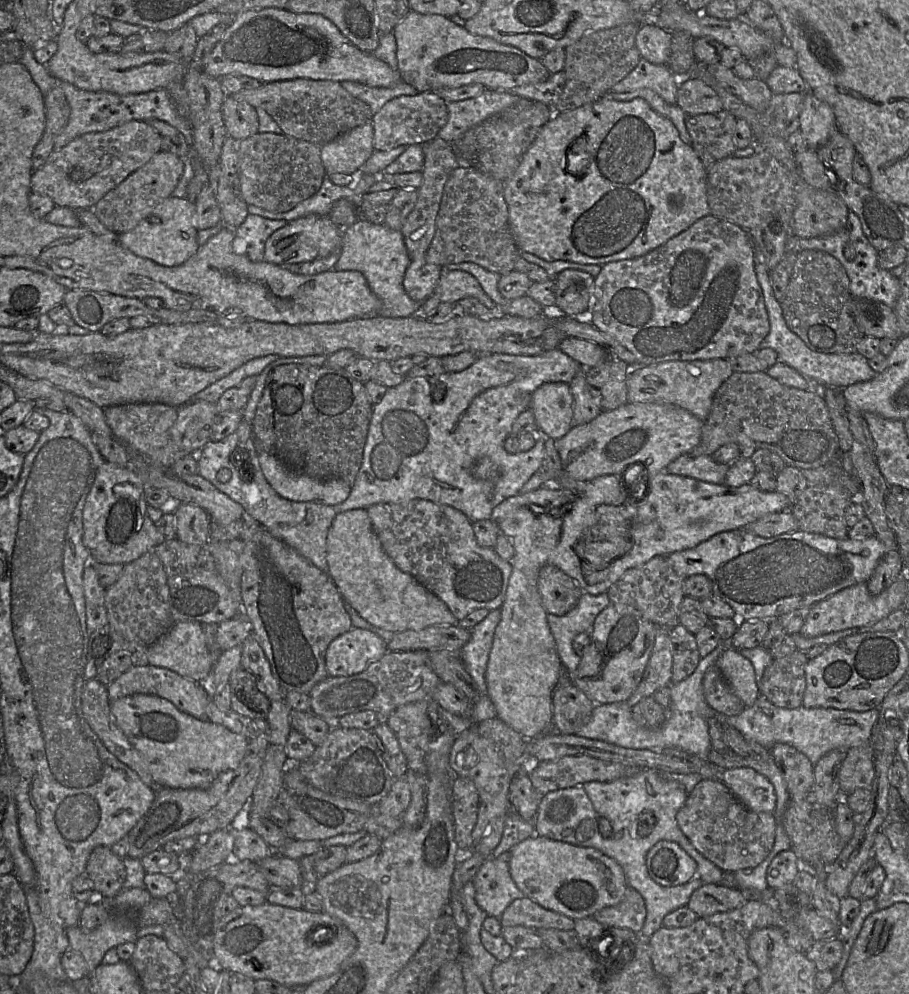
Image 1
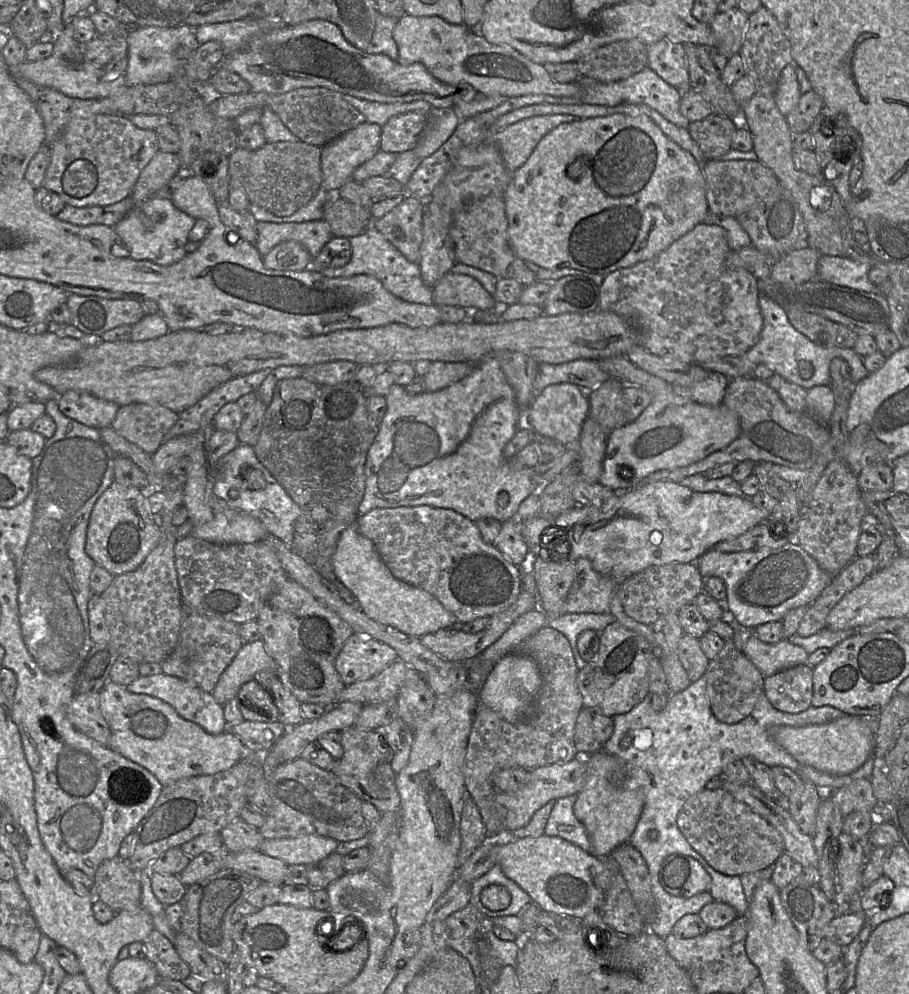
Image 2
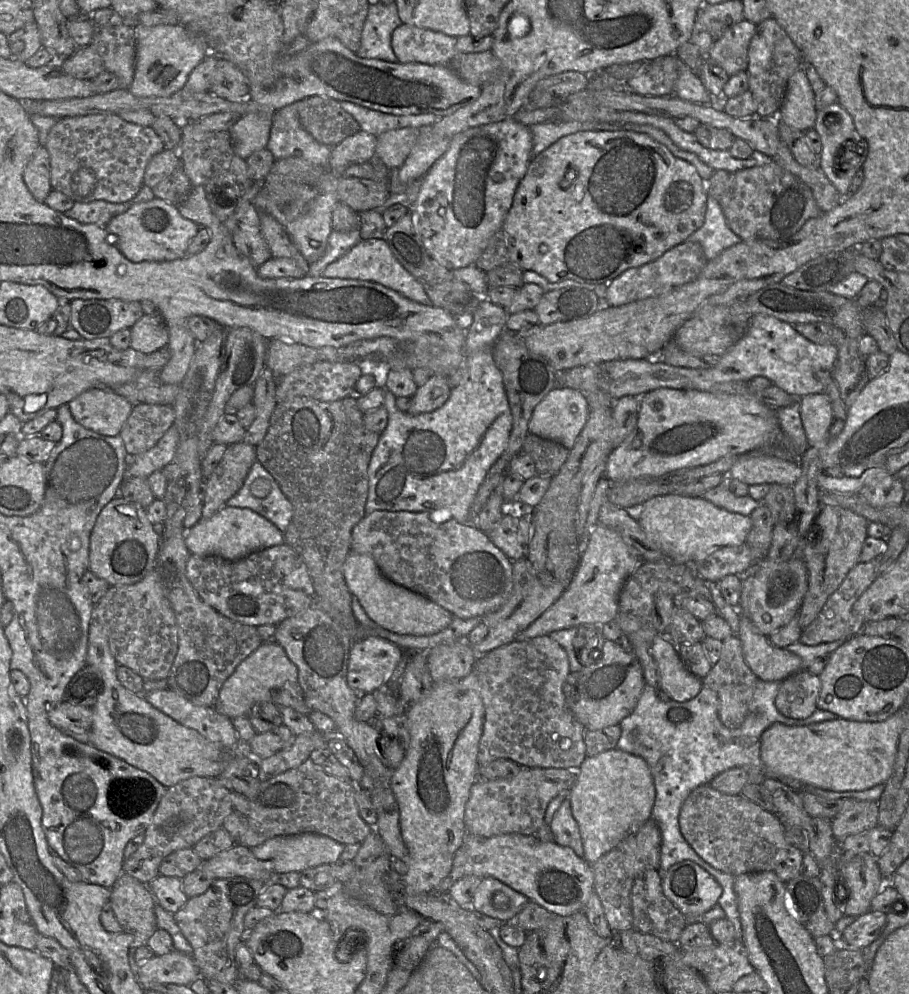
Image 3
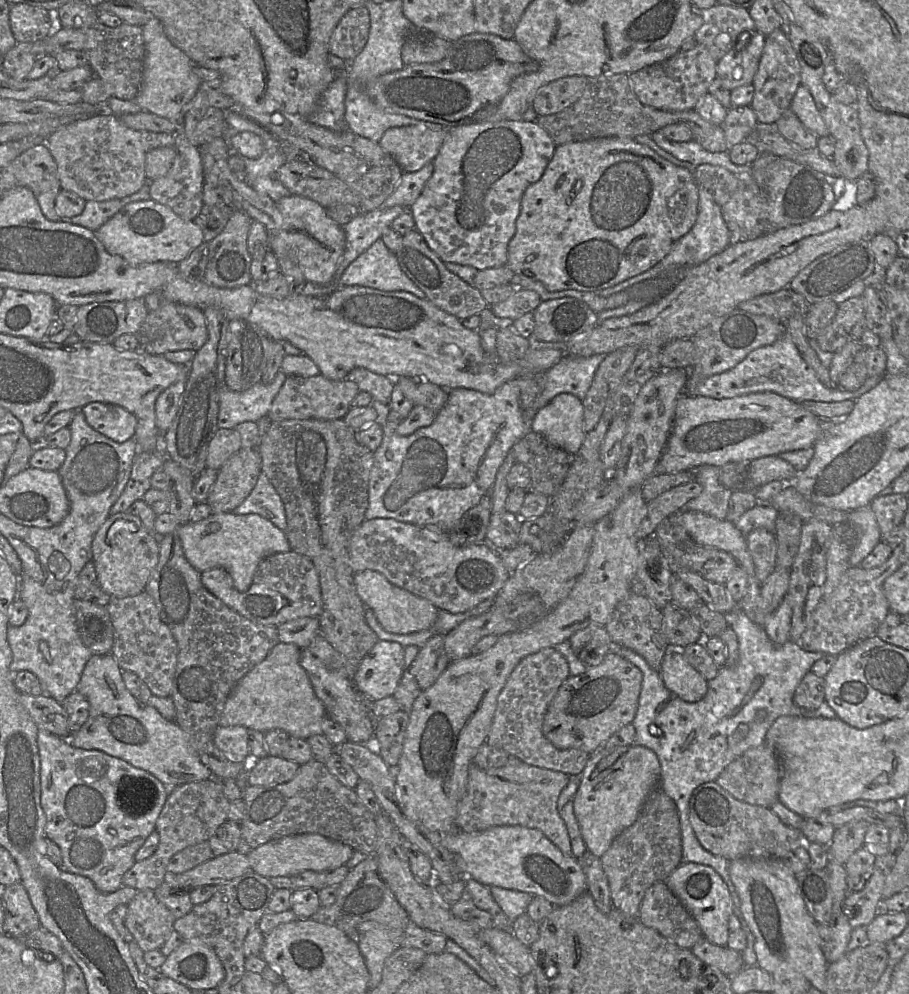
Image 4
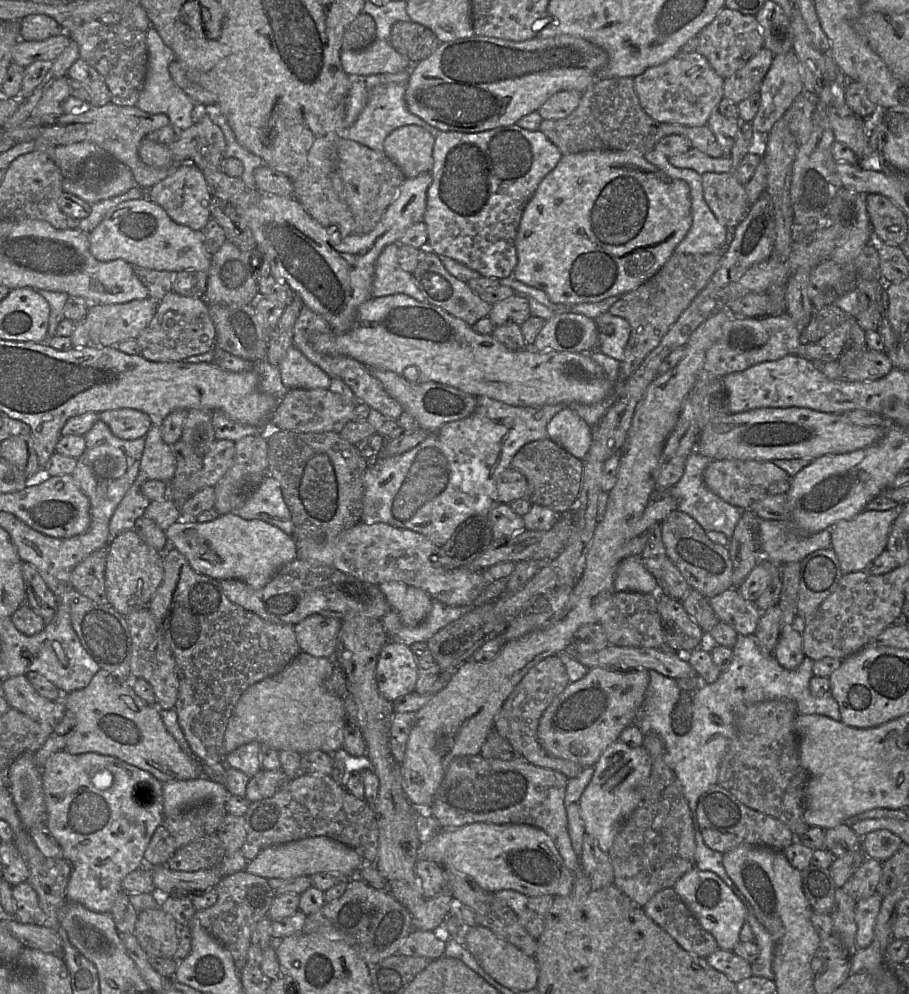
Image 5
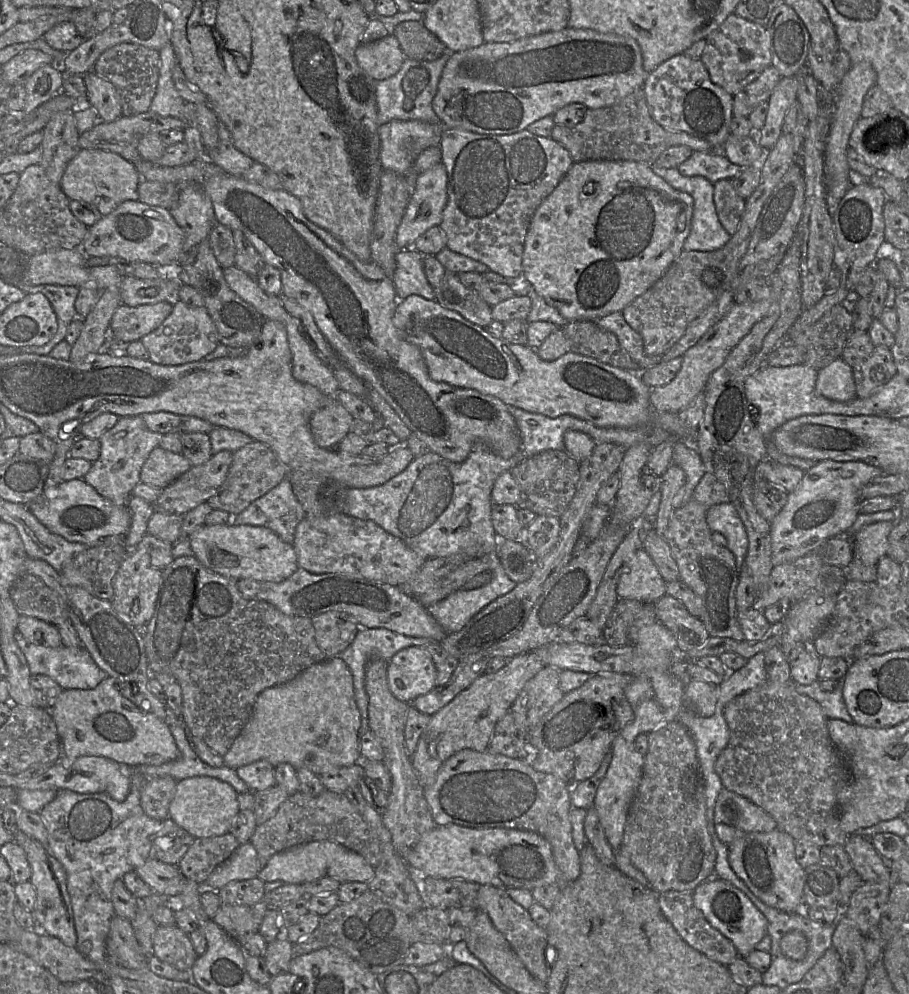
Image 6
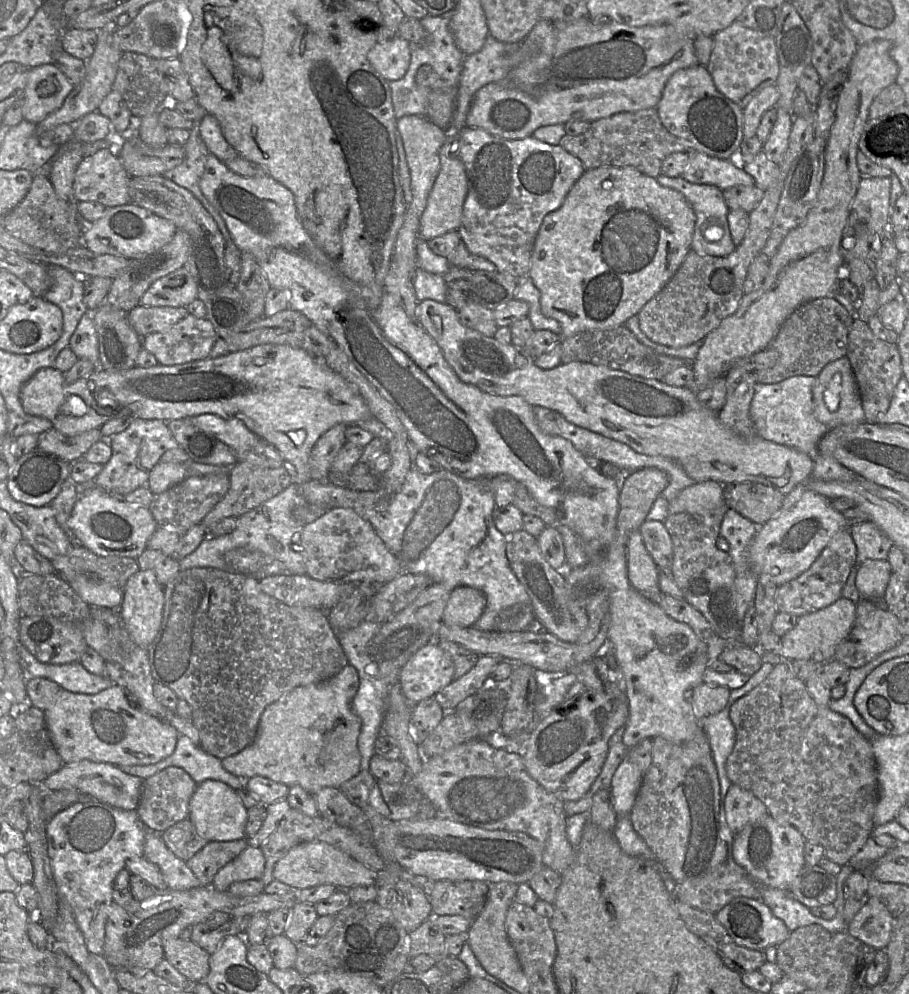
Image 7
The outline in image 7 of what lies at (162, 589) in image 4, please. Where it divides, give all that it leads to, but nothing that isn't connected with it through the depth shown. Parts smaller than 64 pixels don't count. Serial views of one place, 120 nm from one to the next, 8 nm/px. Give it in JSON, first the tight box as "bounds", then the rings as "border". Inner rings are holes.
{"bounds":[147,567,349,760],"border":[[[207,567],[180,570],[176,577],[166,584],[161,624],[156,637],[147,650],[155,682],[169,687],[179,699],[187,701],[192,709],[191,721],[200,735],[201,748],[220,760],[240,752],[253,742],[261,715],[268,705],[276,702],[298,686],[317,684],[334,677],[349,664],[337,633],[329,624],[326,611],[312,607],[288,606],[264,593],[259,587],[259,579],[254,576]]]}

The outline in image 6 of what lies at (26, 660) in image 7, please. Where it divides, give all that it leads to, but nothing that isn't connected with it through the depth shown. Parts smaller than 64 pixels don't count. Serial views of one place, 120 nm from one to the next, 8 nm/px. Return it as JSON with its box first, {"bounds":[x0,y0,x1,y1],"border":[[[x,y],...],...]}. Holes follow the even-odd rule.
{"bounds":[15,632,108,690],"border":[[[19,632],[15,634],[15,640],[24,654],[29,670],[32,675],[46,675],[52,678],[63,690],[69,689],[93,689],[108,677],[108,674],[101,670],[84,647],[60,646],[56,648],[35,645],[24,638]]]}

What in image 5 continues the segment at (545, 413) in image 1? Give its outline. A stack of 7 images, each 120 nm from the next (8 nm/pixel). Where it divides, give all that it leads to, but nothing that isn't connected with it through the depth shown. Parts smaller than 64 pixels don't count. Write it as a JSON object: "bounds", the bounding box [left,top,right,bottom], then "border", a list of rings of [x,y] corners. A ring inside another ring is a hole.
{"bounds":[547,405,593,461],"border":[[[567,405],[550,420],[547,433],[548,439],[582,461],[593,440],[592,428]]]}

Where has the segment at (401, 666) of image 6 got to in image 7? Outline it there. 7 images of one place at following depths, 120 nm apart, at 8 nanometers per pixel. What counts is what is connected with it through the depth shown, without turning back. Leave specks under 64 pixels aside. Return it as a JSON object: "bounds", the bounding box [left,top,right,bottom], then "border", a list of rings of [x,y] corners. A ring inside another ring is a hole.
{"bounds":[399,643,454,704],"border":[[[437,643],[419,649],[402,668],[399,687],[411,704],[433,698],[454,681],[454,663]]]}

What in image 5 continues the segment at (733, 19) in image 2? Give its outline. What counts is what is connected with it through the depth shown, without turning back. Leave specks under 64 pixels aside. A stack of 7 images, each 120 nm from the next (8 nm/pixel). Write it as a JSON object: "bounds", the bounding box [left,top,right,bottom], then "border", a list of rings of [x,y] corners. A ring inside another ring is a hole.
{"bounds":[724,47,773,105],"border":[[[763,47],[734,74],[724,79],[724,97],[735,105],[752,94],[759,93],[773,59],[773,53]]]}

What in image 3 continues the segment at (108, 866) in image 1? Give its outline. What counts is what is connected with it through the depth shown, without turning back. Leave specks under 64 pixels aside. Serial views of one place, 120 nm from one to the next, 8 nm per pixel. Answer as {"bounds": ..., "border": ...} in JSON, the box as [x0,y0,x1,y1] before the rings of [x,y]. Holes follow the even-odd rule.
{"bounds":[109,873,158,947],"border":[[[122,873],[111,888],[109,904],[123,931],[135,937],[132,947],[146,945],[148,939],[158,929],[154,911],[156,899],[148,885],[140,883],[129,874]]]}

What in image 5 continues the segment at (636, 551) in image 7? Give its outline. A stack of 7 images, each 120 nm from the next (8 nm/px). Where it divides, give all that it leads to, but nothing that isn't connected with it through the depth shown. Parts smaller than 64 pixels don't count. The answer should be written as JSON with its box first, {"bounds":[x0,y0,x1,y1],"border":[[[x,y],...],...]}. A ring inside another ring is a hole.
{"bounds":[614,556,659,594],"border":[[[628,556],[620,562],[616,570],[614,589],[616,592],[657,594],[659,584],[645,567],[640,556]]]}

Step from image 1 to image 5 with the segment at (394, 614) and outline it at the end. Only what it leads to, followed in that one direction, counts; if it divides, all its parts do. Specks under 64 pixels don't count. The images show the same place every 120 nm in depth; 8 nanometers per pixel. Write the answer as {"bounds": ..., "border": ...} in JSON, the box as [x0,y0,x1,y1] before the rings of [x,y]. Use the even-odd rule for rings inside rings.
{"bounds":[379,582,433,626],"border":[[[384,582],[379,584],[379,588],[406,626],[419,625],[432,609],[433,599],[419,588],[401,582]]]}

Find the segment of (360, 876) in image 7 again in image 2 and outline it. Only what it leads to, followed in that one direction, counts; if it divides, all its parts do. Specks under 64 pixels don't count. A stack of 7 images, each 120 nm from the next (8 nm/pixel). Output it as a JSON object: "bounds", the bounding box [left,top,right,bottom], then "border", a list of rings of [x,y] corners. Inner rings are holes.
{"bounds":[259,834,338,865],"border":[[[317,834],[295,838],[265,839],[259,851],[290,865],[308,865],[326,858],[335,852],[338,841]]]}

